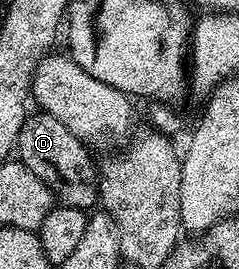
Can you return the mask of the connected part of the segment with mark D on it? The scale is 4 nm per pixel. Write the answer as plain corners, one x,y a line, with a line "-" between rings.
34,112
20,128
16,158
28,168
28,172
32,172
32,176
36,176
36,180
40,180
51,190
61,205
89,211
100,202
98,193
100,170
96,162
94,166
94,158
89,152
91,153
87,143
72,136
72,132
68,132
68,128
60,124
60,120
56,120
50,114

